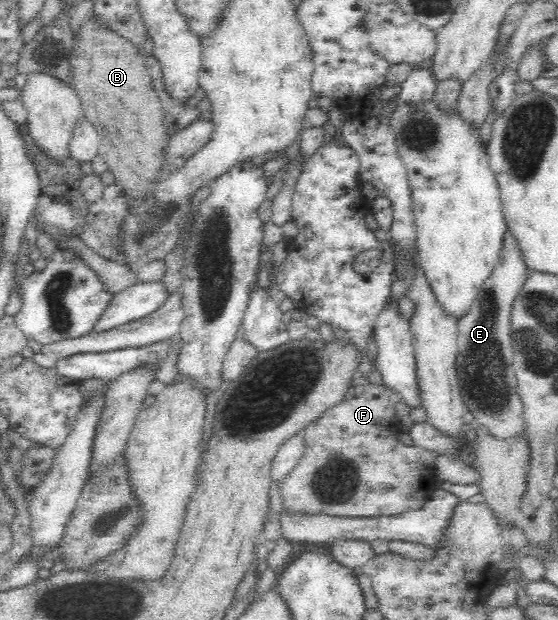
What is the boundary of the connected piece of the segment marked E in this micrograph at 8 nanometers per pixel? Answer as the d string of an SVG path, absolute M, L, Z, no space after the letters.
M509 229L504 234L502 252L499 253L499 260L492 269L490 276L486 277L482 287L478 289L476 298L472 304L466 307L466 314L457 318L457 350L455 375L461 390L461 397L468 410L475 416L474 425L484 427L498 437L518 436L525 432L525 422L522 418L523 404L517 393L516 375L514 370L514 352L511 346L511 317L513 305L518 294L526 283L533 270L522 258L514 235Z

